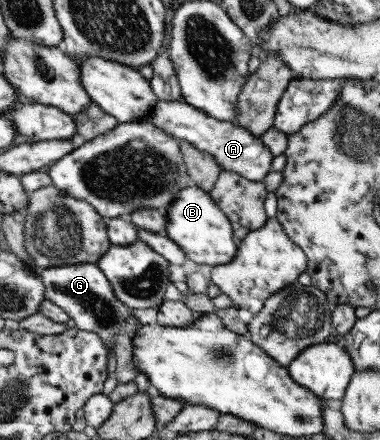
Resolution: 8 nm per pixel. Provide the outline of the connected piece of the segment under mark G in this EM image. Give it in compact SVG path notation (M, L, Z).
M77 263L60 267L47 267L37 272L43 284L43 296L49 302L65 311L70 316L71 325L85 332L93 332L101 340L106 351L107 374L115 369L115 352L117 332L125 332L129 339L135 337L139 321L131 316L131 309L115 297L114 289L99 267L91 263Z

